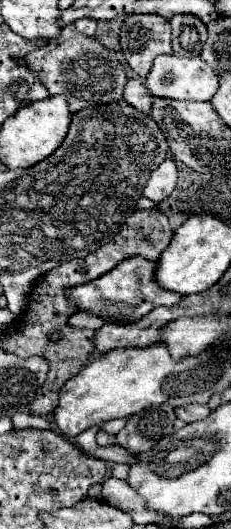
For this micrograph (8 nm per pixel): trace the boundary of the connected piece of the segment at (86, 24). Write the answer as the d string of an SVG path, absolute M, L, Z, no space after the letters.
M79 19L79 21L75 21L75 29L77 29L79 33L91 37L91 35L95 35L95 31L97 31L97 21L91 21L91 19Z

